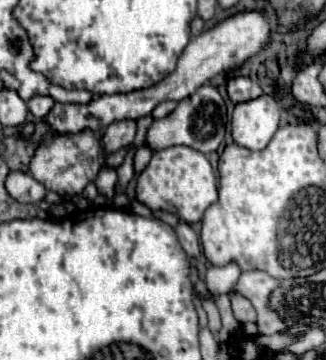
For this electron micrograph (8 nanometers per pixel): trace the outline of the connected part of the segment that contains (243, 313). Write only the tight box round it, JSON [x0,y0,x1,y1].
[232,295,256,325]

